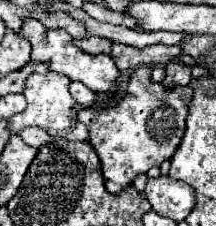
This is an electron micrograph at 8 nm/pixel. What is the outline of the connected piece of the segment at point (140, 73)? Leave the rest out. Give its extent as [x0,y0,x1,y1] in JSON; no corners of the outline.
[78,66,192,194]

